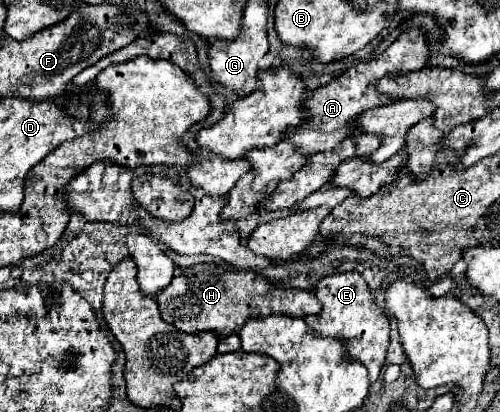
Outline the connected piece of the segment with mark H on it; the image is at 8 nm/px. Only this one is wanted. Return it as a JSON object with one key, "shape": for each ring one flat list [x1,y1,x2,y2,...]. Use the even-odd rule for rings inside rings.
{"shape":[[200,263,194,265,190,269,178,269,174,279,170,281,170,285,166,289,162,289,162,293,156,295,162,319,170,325,174,325,180,331,186,333,200,333,200,331,216,331,222,337,238,333,244,325,244,321,248,319,248,315,252,317,266,317,266,315,288,315,288,317,308,317,308,315,316,315,322,305,316,299,316,295,312,291,304,291,304,289,294,289,294,287,274,287,266,277,262,277,260,273,252,273,252,271,226,271,222,267,216,267,214,263]]}

